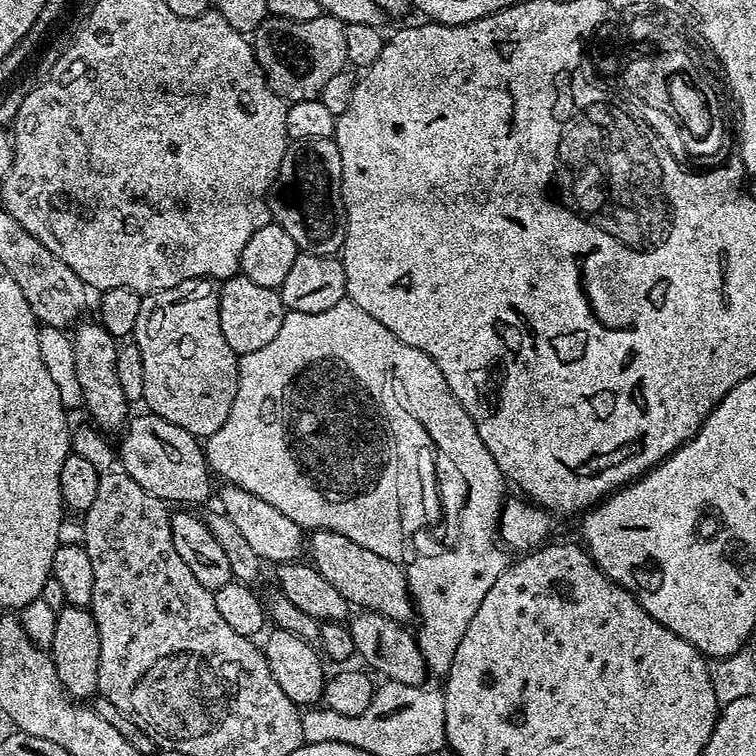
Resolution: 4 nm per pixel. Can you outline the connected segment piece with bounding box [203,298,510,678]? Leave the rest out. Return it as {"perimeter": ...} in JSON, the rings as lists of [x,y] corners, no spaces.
{"perimeter":[[[347,298],[338,302],[338,306],[330,306],[330,310],[322,310],[322,314],[285,311],[278,335],[267,346],[254,350],[254,354],[239,357],[239,361],[240,377],[234,406],[230,406],[230,414],[226,422],[222,422],[222,430],[207,437],[203,445],[208,467],[219,479],[221,476],[221,481],[256,494],[303,530],[325,528],[334,534],[342,534],[350,538],[350,542],[358,542],[358,546],[366,546],[366,550],[374,550],[374,554],[382,554],[382,558],[390,558],[390,562],[399,564],[408,575],[408,591],[412,593],[418,620],[420,616],[420,629],[415,629],[414,635],[420,643],[429,673],[436,675],[437,672],[440,678],[447,677],[454,662],[454,653],[462,642],[462,634],[466,634],[466,626],[470,626],[470,618],[478,614],[478,606],[482,606],[482,598],[486,598],[490,586],[498,582],[498,574],[507,570],[510,556],[507,556],[509,553],[499,537],[500,509],[506,503],[504,475],[502,470],[498,470],[498,462],[494,462],[490,450],[486,450],[482,438],[478,438],[478,430],[470,414],[466,414],[458,398],[454,398],[450,386],[446,386],[442,370],[438,370],[435,362],[422,354],[422,350],[414,350],[414,346],[406,346],[406,342],[394,338],[394,334],[390,334],[378,318],[370,318],[366,310]]]}

